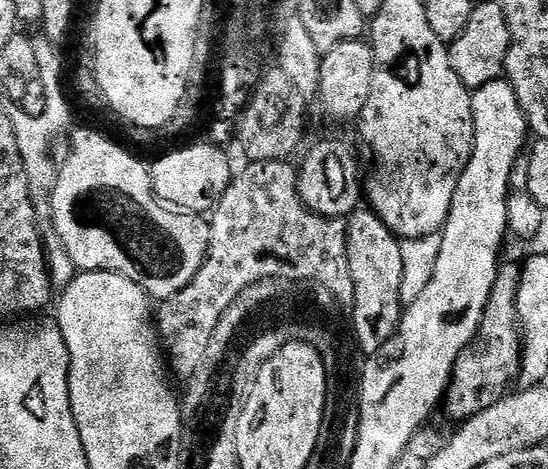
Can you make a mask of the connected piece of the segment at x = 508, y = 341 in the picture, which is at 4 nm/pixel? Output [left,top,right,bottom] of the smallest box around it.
[442,263,522,422]

